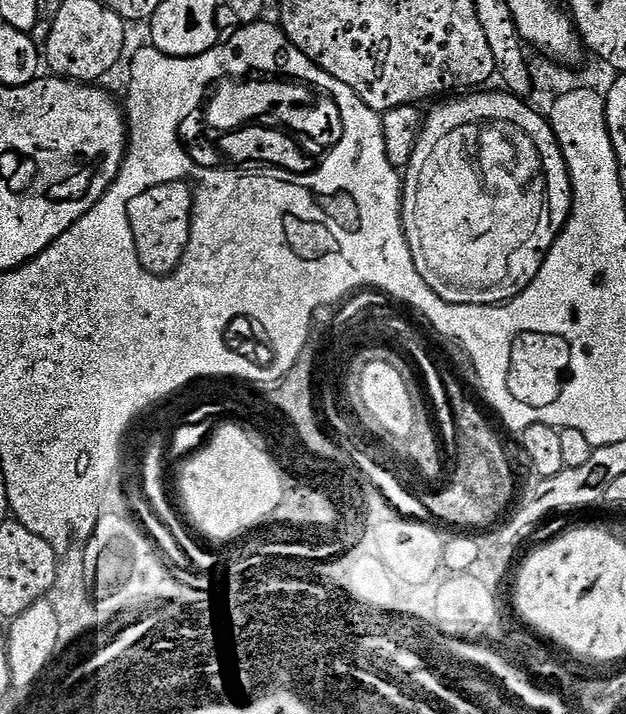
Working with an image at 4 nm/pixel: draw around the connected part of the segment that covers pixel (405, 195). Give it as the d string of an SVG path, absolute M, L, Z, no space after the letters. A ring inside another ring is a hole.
M476 90L471 94L464 94L461 100L448 98L440 104L432 113L425 115L422 127L416 138L416 145L412 148L412 157L408 167L402 172L402 203L400 205L400 224L402 232L408 235L407 255L410 257L411 267L416 268L419 275L419 283L430 282L430 291L438 290L437 297L450 304L462 306L482 306L483 304L506 304L516 296L528 289L534 282L534 278L540 273L540 267L544 265L544 258L552 248L552 243L560 236L560 231L568 223L568 213L572 211L572 179L568 176L568 167L564 156L560 153L560 143L552 132L552 125L544 120L531 108L530 103L517 96L513 96L507 90L500 92L484 92L488 90ZM478 118L500 118L500 124L492 126L506 126L506 120L512 120L520 126L524 126L536 140L538 152L536 160L540 166L540 172L536 170L534 176L526 176L526 172L532 170L530 160L534 150L530 142L522 136L520 144L520 156L512 158L510 148L506 146L506 140L500 136L500 158L504 164L500 166L500 174L488 174L486 180L488 188L486 194L476 182L476 176L466 166L464 158L458 156L458 150L454 148L454 142L448 138L435 152L432 146L438 146L438 138L448 132L458 132L466 128L476 128Z

